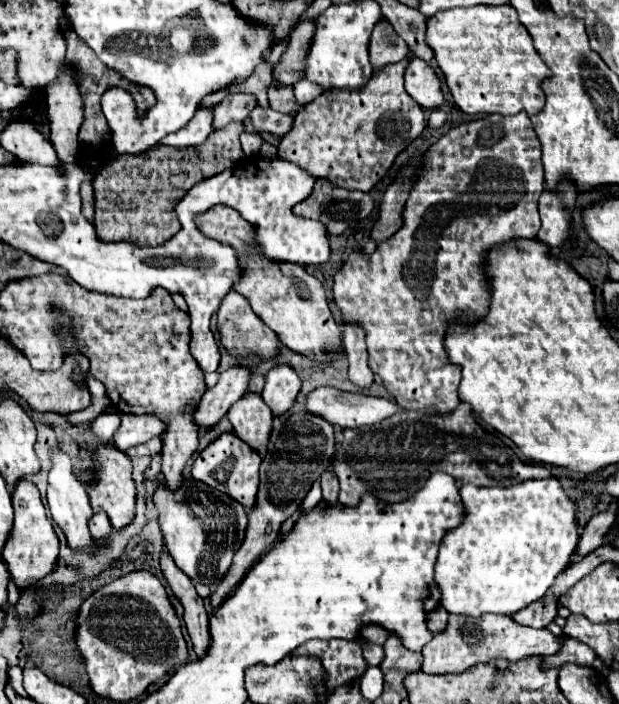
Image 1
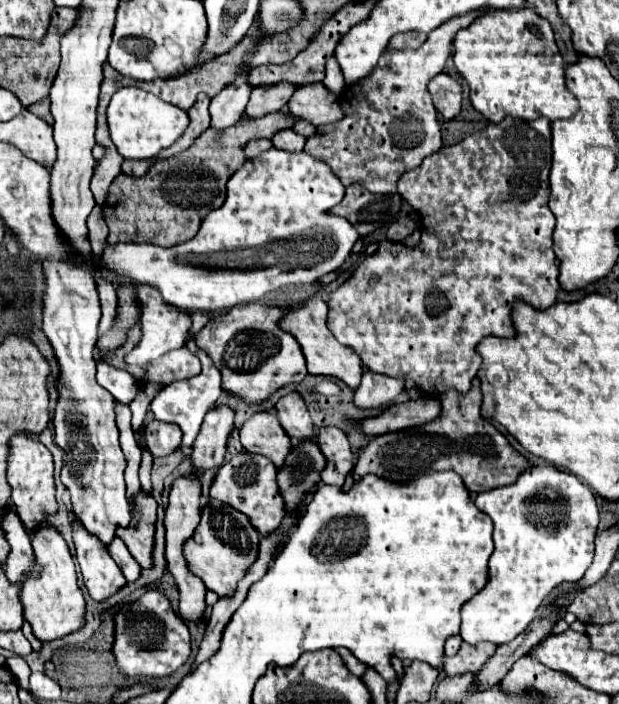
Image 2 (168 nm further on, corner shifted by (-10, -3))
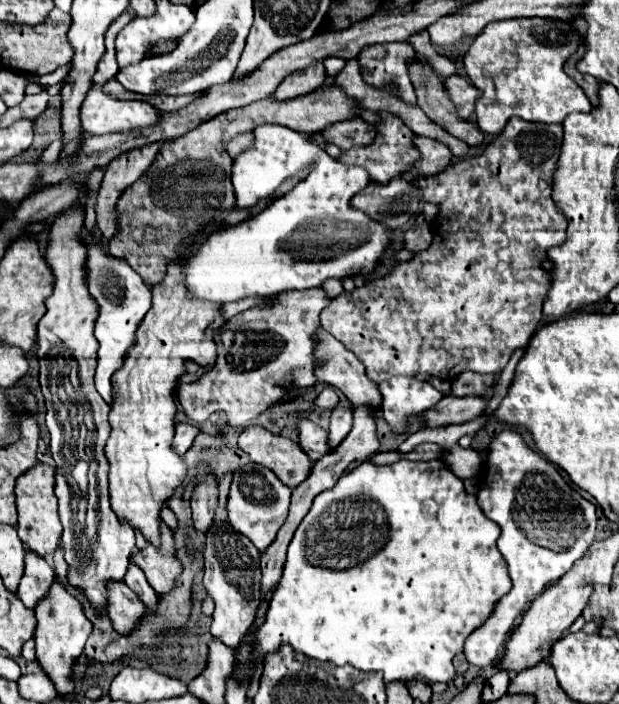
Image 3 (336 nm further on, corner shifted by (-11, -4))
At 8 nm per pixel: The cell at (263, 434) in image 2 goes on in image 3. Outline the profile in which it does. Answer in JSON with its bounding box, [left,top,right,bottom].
[239,425,313,487]

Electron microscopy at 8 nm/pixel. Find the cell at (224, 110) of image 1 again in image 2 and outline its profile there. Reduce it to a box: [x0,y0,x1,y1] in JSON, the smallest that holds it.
[246,82,298,118]

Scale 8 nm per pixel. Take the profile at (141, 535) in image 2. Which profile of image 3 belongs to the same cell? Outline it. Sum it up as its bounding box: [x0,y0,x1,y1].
[131,521,181,593]

